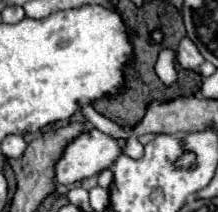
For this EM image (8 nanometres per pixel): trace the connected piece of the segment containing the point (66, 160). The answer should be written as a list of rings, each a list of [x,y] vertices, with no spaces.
[[[97,128],[85,130],[65,148],[63,158],[55,164],[57,182],[73,184],[99,174],[101,170],[115,164],[123,152],[123,146],[125,140],[121,138],[111,138]]]

